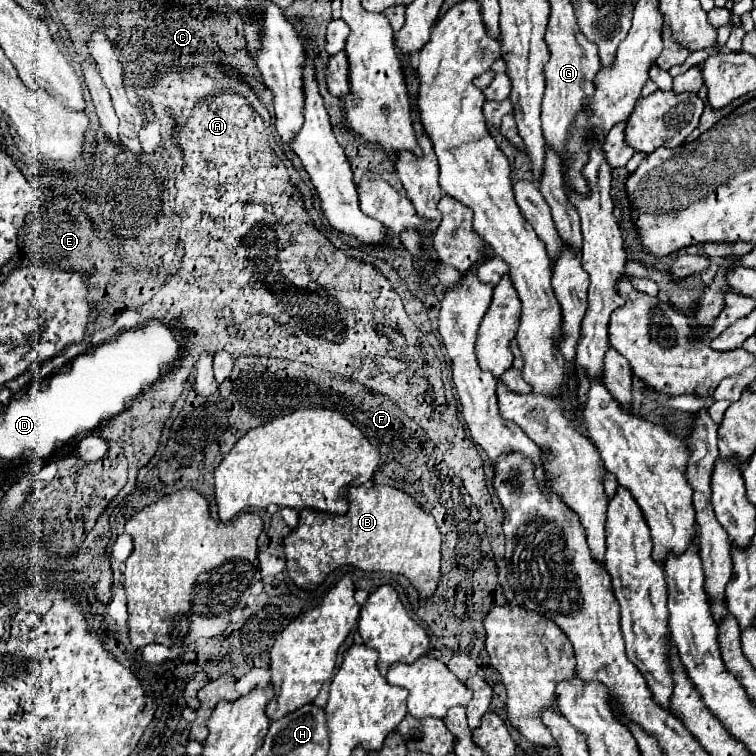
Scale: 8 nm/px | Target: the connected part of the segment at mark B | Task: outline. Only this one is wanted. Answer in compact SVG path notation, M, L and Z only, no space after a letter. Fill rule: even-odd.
M350 486L348 488L348 512L344 516L316 512L316 510L300 510L298 526L284 538L284 552L288 562L288 574L300 588L316 588L324 578L338 566L354 566L360 570L378 570L378 572L394 572L404 574L412 586L420 592L420 596L430 596L436 590L440 578L440 530L432 518L432 514L424 512L406 492L394 486Z

